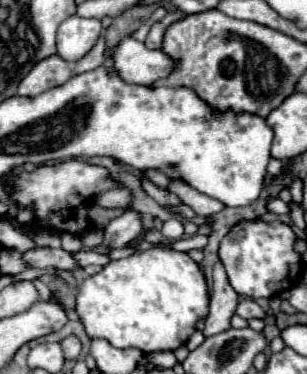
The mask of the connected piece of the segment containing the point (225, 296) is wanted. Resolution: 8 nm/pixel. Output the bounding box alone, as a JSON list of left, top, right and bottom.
[204,261,238,337]

